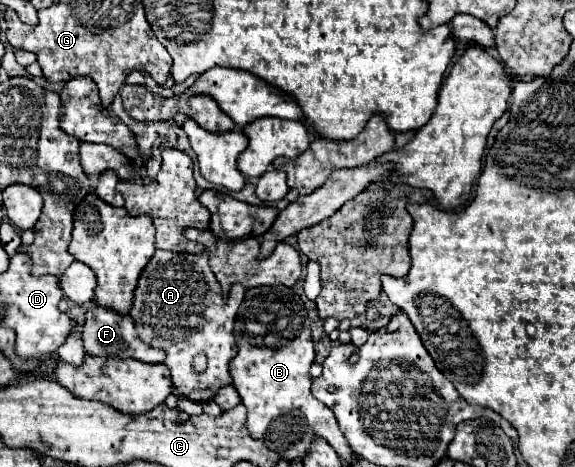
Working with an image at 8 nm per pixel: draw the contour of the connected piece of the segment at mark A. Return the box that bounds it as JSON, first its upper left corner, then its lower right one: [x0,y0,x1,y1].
[130,250,246,402]

